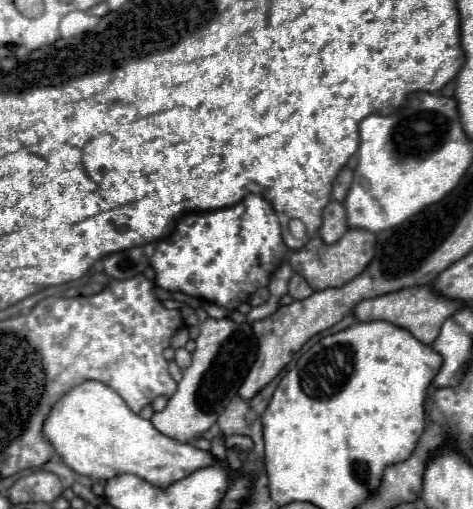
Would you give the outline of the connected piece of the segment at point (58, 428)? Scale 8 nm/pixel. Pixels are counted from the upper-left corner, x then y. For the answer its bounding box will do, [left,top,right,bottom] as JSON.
[42,380,212,486]

